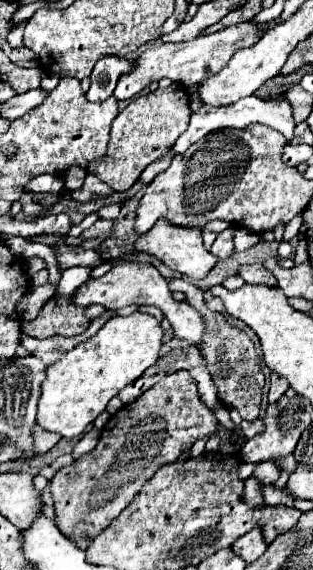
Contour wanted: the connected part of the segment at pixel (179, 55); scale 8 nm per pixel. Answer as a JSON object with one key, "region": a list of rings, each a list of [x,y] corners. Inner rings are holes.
{"region":[[[244,22],[244,24],[228,26],[214,34],[202,34],[190,42],[154,44],[140,54],[140,58],[134,62],[134,68],[130,72],[122,74],[122,78],[118,80],[118,86],[114,90],[114,97],[116,100],[130,100],[140,90],[144,90],[146,86],[150,86],[152,82],[158,82],[162,78],[170,78],[172,82],[182,84],[182,86],[200,84],[202,80],[206,80],[206,78],[214,76],[218,70],[222,70],[222,66],[226,66],[226,62],[234,56],[236,50],[256,44],[264,36],[264,30],[266,30],[266,24],[254,24],[254,22],[246,24]]]}

